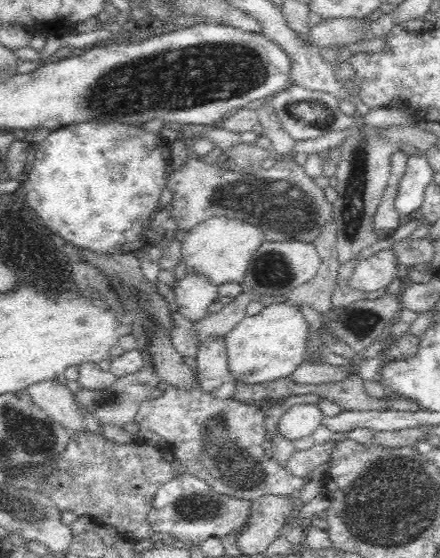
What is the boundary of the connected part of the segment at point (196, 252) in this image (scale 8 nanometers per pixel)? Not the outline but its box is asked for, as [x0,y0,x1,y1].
[181,215,265,285]

